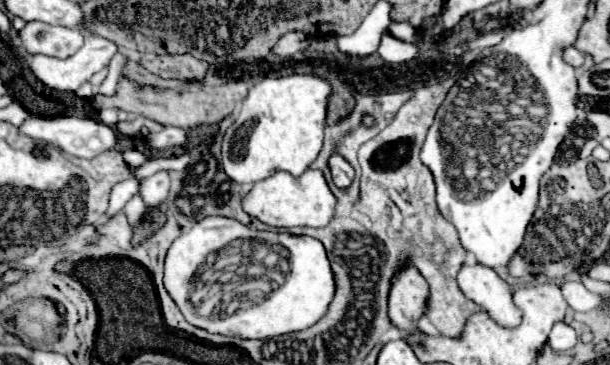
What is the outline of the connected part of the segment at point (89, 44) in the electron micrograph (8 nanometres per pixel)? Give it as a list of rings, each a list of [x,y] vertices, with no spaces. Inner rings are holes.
[[[87,34],[85,36],[85,44],[73,56],[69,56],[69,58],[53,58],[53,56],[37,54],[31,60],[31,70],[33,70],[33,74],[47,88],[57,90],[57,92],[75,92],[81,84],[89,82],[89,78],[95,72],[99,72],[101,68],[105,68],[111,62],[111,58],[115,56],[115,52],[117,52],[117,46],[111,40],[101,38],[101,36],[95,36],[95,34]]]

